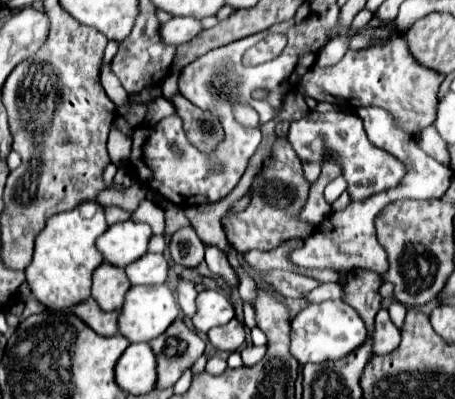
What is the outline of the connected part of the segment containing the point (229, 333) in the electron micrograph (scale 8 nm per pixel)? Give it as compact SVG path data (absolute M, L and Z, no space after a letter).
M233 318L229 324L225 326L217 326L213 330L207 332L211 344L217 348L217 350L227 350L227 352L235 352L243 340L245 340L245 330L243 330L243 324Z

